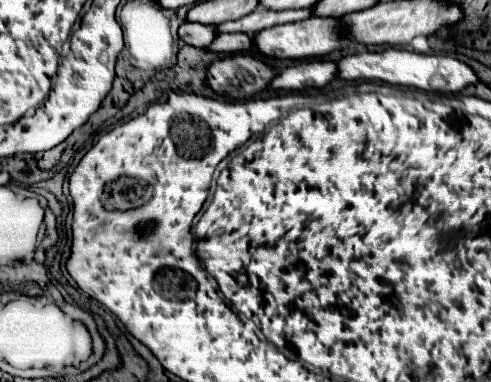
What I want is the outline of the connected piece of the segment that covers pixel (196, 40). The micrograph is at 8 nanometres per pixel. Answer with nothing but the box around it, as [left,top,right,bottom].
[179,24,215,48]

